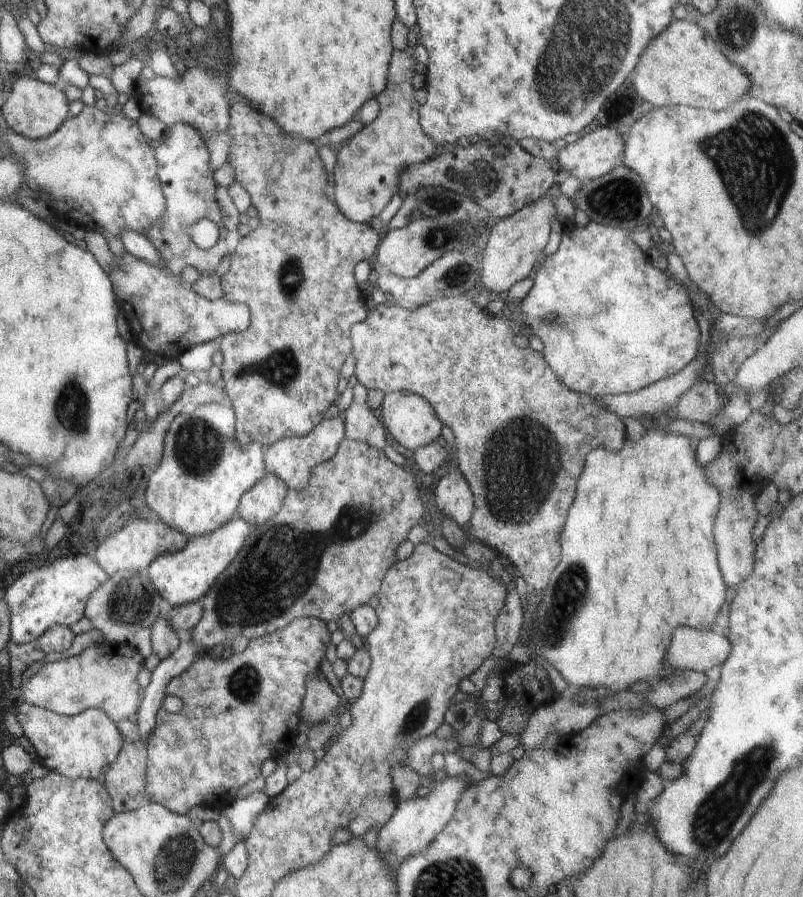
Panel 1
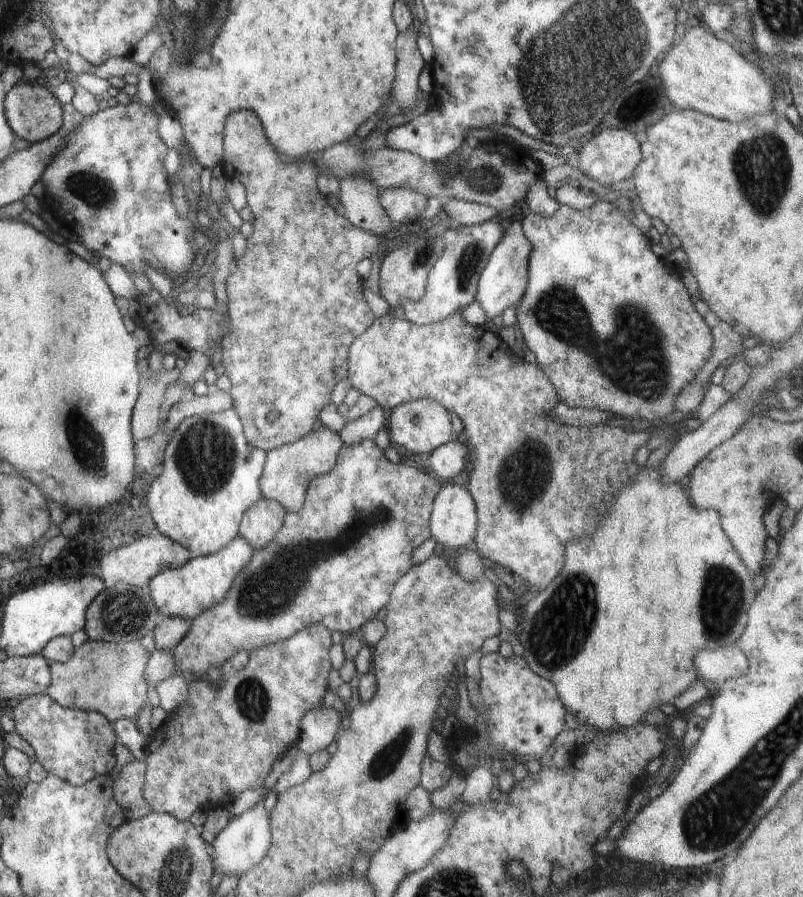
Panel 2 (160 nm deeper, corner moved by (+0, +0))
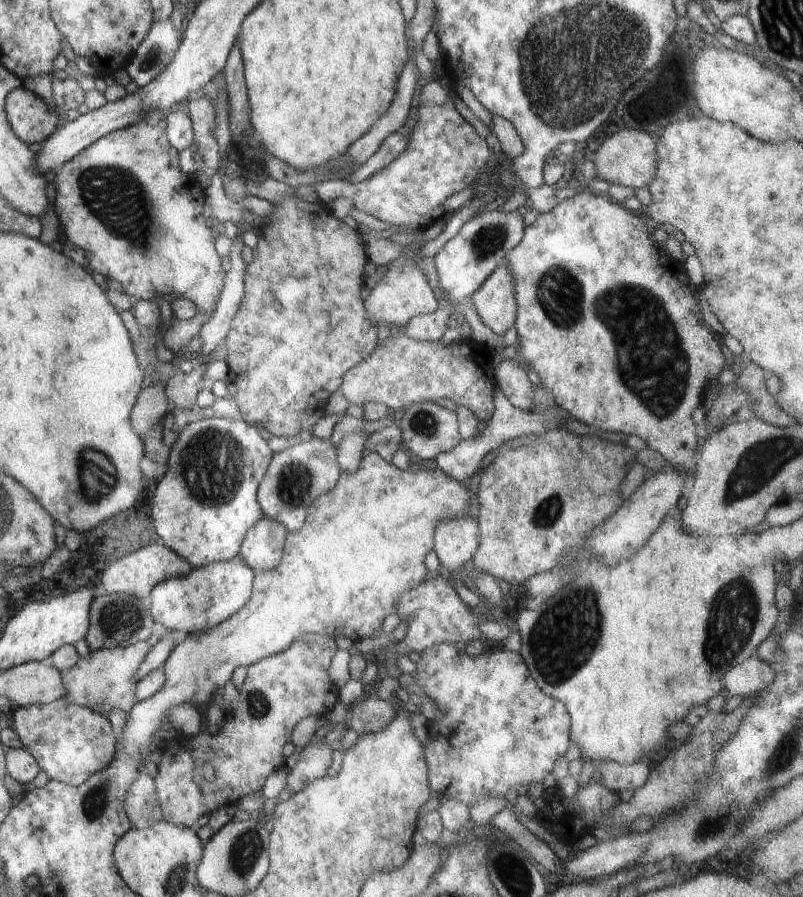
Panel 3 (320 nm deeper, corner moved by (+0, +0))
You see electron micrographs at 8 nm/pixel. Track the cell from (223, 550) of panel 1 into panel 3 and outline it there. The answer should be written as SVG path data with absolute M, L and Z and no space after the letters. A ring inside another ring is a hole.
M240 557L210 562L199 569L193 569L189 575L174 577L156 586L147 599L151 617L171 634L185 632L191 635L212 630L236 614L250 600L254 575L253 570Z

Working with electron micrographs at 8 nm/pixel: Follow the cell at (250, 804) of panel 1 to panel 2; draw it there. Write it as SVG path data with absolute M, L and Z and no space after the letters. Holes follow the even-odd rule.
M260 801L255 808L247 810L240 816L228 816L227 825L220 831L209 850L212 855L214 873L220 872L224 877L238 877L255 867L268 854L271 845L269 815L265 804Z

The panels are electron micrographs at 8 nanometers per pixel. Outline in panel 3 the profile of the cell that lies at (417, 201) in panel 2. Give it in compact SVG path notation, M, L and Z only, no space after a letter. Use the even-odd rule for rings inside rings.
M428 103L418 108L418 112L418 122L408 135L405 149L380 172L362 182L349 183L342 178L318 181L313 185L288 186L270 177L258 183L244 176L233 179L225 175L222 180L225 196L234 202L254 196L274 204L282 203L286 197L328 204L343 196L352 200L354 208L391 224L393 230L402 226L409 231L425 231L447 212L446 202L451 196L468 186L475 186L494 152L455 106Z

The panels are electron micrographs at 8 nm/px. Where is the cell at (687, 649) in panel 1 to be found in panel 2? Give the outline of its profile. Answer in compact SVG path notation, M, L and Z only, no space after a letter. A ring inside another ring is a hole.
M734 645L713 651L700 651L695 658L700 680L715 682L717 690L730 679L741 677L749 671L747 656Z

